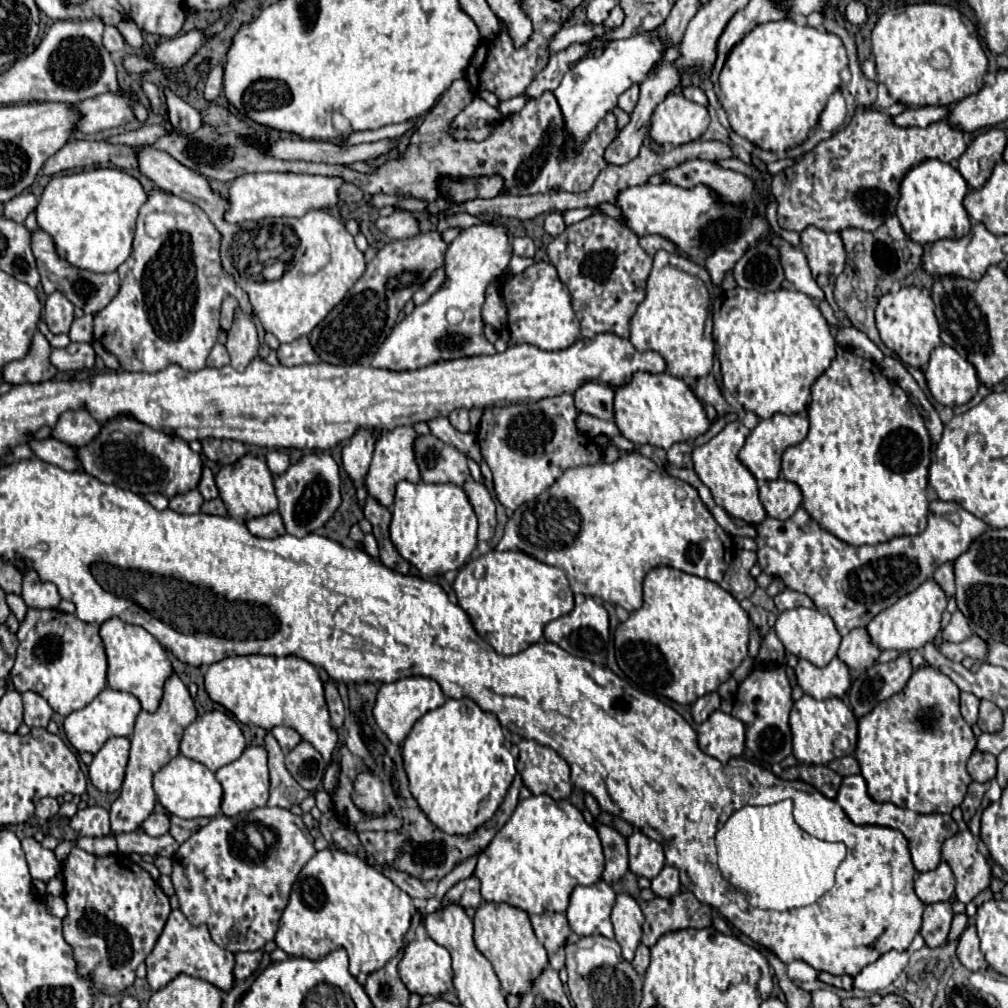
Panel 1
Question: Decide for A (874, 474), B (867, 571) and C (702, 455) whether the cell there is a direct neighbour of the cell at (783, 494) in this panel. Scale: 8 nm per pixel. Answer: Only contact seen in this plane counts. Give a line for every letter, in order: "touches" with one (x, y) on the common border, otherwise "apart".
A: touches (797, 486)
B: touches (785, 519)
C: touches (760, 500)

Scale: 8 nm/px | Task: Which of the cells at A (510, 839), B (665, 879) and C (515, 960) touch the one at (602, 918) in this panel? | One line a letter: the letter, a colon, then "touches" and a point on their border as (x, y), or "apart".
A: touches (574, 888)
B: apart
C: apart

